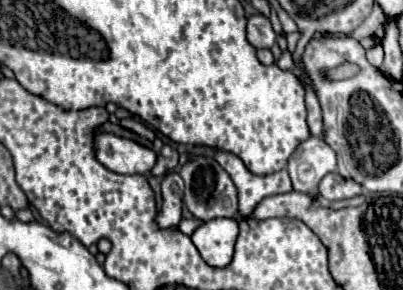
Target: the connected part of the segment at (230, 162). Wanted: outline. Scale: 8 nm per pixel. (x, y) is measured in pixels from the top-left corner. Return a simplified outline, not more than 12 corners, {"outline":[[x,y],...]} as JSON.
{"outline":[[238,156],[214,160],[230,174],[244,218],[260,200],[292,190],[286,170],[254,176]]}

